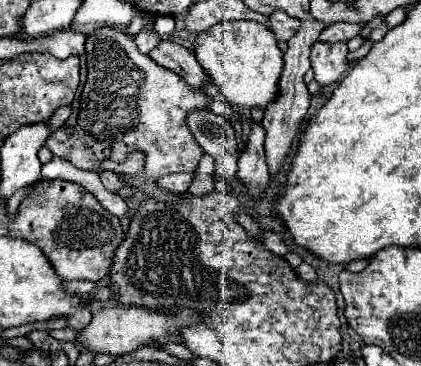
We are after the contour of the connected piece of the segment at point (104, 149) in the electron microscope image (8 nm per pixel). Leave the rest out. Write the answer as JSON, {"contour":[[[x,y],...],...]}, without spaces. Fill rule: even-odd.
{"contour":[[[109,26],[95,28],[87,36],[87,70],[89,76],[81,94],[77,124],[51,132],[45,142],[47,148],[73,166],[91,172],[103,172],[103,160],[121,164],[129,154],[143,152],[143,174],[121,174],[123,180],[153,200],[171,206],[179,204],[181,194],[161,188],[157,180],[175,172],[197,170],[203,150],[195,144],[191,128],[187,128],[187,112],[209,108],[213,98],[203,90],[193,90],[177,72],[155,64],[135,48],[131,36]]]}

